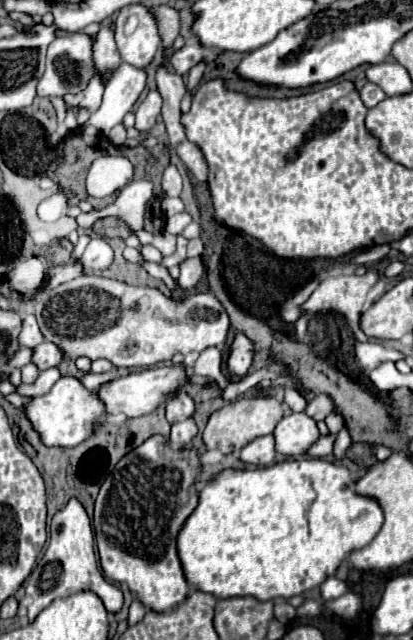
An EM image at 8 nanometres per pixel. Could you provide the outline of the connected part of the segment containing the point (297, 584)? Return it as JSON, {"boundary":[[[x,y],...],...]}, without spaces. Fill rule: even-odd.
{"boundary":[[[287,460],[287,462],[279,462],[267,468],[255,468],[255,470],[221,470],[217,476],[213,476],[207,486],[199,492],[199,504],[197,508],[191,512],[191,516],[183,522],[179,534],[177,534],[177,554],[183,566],[183,574],[187,578],[187,582],[199,590],[199,592],[209,592],[215,598],[243,598],[243,596],[253,596],[257,600],[275,600],[275,598],[291,598],[297,594],[303,594],[315,586],[319,586],[327,576],[335,574],[339,564],[349,556],[349,552],[359,550],[363,546],[367,546],[375,534],[379,532],[383,524],[383,512],[379,508],[379,504],[371,498],[363,498],[357,496],[353,490],[349,490],[349,470],[345,466],[333,464],[333,462],[325,462],[325,460]]]}

